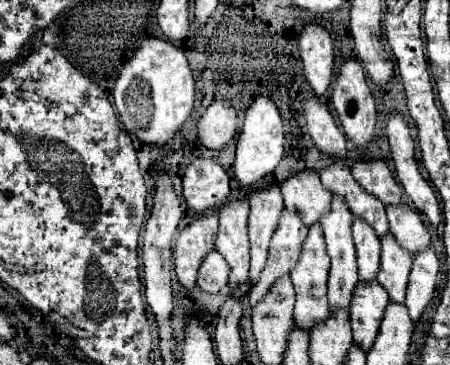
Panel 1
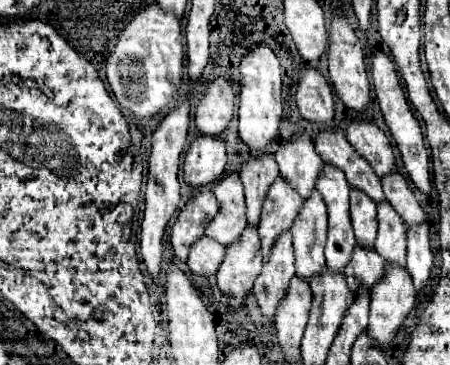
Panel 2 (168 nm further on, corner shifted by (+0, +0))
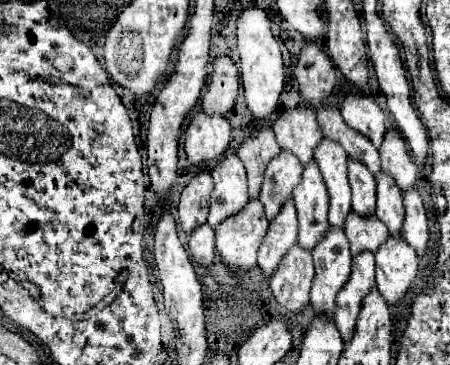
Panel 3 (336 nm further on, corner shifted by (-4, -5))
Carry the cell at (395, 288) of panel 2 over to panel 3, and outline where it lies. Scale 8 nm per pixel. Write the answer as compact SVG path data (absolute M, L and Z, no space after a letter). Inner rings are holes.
M402 238L386 240L376 252L376 288L388 306L398 304L418 274L418 256Z

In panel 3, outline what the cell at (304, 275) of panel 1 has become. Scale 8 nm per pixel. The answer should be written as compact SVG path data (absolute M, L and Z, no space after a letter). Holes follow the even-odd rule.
M314 160L304 168L302 182L294 192L294 204L300 222L298 246L312 252L312 248L316 248L316 244L326 238L326 232L330 228L328 190Z

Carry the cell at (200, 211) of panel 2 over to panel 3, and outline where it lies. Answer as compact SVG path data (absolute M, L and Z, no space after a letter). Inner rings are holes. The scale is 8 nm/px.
M200 170L184 188L178 202L178 216L180 216L180 228L186 234L192 234L198 226L206 224L212 190L214 184L208 170Z

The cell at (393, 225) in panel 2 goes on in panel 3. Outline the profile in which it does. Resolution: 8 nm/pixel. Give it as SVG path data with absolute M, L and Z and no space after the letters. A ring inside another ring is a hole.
M380 172L378 180L378 200L376 200L376 216L388 226L388 232L392 238L402 236L404 226L404 204L402 204L402 192L394 188L394 180Z

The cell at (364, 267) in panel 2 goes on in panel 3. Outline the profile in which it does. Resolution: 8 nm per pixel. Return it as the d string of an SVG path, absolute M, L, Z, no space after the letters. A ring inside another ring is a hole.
M350 212L350 220L346 220L346 238L350 242L350 254L356 258L362 252L376 254L378 248L388 240L386 226L374 216L374 220L358 220L354 212Z

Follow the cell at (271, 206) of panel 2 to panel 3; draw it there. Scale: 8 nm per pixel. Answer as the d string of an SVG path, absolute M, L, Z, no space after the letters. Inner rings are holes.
M280 152L278 160L274 160L270 168L266 168L260 202L266 208L268 222L272 222L282 210L284 202L292 198L294 188L302 180L302 170L302 164L298 164L298 160L290 156L290 152Z

